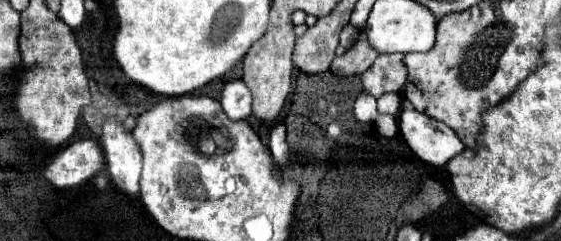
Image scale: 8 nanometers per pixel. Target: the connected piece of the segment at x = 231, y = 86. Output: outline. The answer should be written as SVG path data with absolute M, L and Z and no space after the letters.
M241 79L229 81L221 93L221 105L229 119L239 121L251 115L251 93Z

